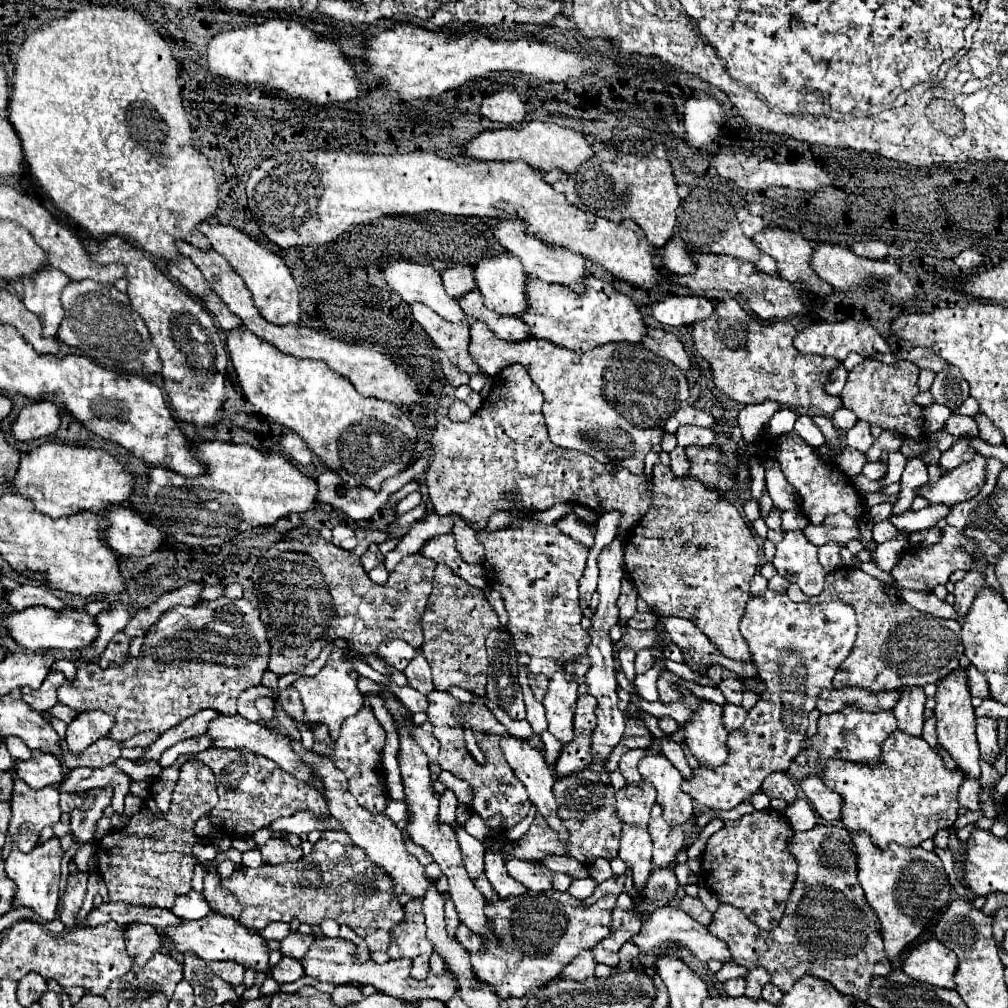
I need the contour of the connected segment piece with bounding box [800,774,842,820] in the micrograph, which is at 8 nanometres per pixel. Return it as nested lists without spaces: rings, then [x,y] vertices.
[[[806,776],[800,782],[800,790],[804,792],[806,800],[814,806],[816,814],[824,820],[838,820],[840,818],[840,806],[842,806],[842,798],[838,798],[836,792],[828,790],[824,786],[824,782],[820,780],[820,776]]]

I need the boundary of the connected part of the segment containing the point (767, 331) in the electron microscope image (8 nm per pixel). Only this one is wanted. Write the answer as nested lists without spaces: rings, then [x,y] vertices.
[[[722,298],[712,316],[692,324],[692,340],[696,352],[710,364],[716,388],[740,404],[758,404],[776,400],[782,406],[818,406],[826,414],[834,414],[840,404],[826,404],[822,390],[830,372],[838,366],[832,358],[804,356],[792,346],[796,328],[790,322],[758,320],[744,312],[734,298]]]

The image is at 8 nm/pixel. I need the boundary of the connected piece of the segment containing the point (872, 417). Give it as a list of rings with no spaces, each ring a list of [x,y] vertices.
[[[866,358],[862,364],[858,364],[854,370],[848,372],[848,382],[840,394],[844,408],[852,410],[858,420],[866,420],[870,424],[880,426],[882,430],[894,430],[902,436],[922,440],[922,420],[920,412],[922,408],[914,404],[914,396],[918,394],[918,366],[912,366],[912,362],[898,360],[896,364],[884,364],[874,358]]]

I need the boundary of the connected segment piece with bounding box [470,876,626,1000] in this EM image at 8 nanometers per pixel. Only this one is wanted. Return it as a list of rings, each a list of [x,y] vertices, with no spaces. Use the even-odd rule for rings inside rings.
[[[612,876],[606,882],[602,882],[592,898],[578,900],[572,898],[568,892],[558,892],[558,890],[546,890],[544,894],[532,894],[526,892],[522,896],[512,896],[504,898],[498,902],[488,902],[484,906],[484,914],[490,922],[490,928],[498,942],[492,940],[482,940],[484,948],[478,952],[470,952],[470,962],[472,962],[472,974],[478,982],[492,986],[498,998],[522,998],[530,990],[542,988],[544,984],[556,980],[560,972],[568,966],[568,962],[580,952],[580,950],[590,950],[604,938],[608,938],[608,932],[612,930],[612,910],[616,908],[616,898],[624,892],[624,880],[626,876]]]

